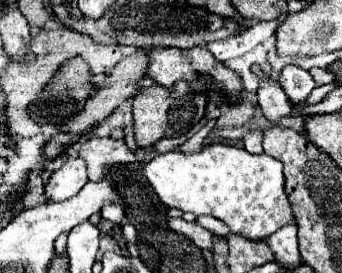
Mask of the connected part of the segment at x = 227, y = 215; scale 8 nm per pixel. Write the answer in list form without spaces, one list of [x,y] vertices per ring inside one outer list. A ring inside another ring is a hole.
[[[212,144],[192,156],[180,152],[160,154],[144,164],[142,170],[162,204],[196,216],[210,214],[222,220],[232,234],[262,240],[280,226],[294,224],[290,200],[284,192],[282,162],[268,154],[254,156],[244,148]]]

